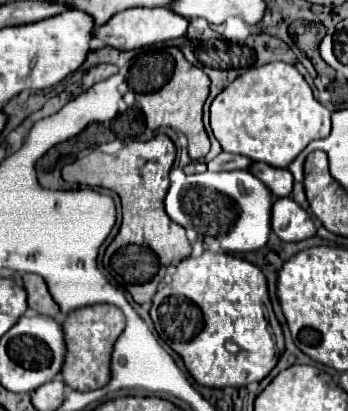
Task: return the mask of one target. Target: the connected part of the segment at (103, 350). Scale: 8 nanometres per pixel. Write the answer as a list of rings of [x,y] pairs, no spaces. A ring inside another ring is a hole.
[[[92,304],[70,312],[62,322],[64,342],[66,342],[66,358],[62,364],[62,380],[66,386],[78,392],[96,390],[110,380],[110,354],[116,338],[122,334],[126,326],[124,314],[120,308],[112,304]]]

